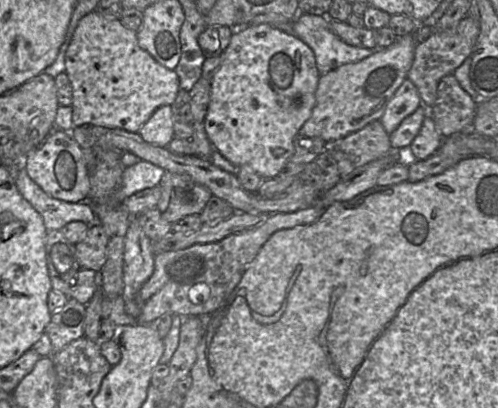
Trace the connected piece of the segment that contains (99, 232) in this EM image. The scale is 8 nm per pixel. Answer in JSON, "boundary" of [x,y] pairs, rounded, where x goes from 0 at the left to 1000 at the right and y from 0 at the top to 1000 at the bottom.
{"boundary":[[[179,554],[171,576],[151,598],[163,657],[203,667],[215,627],[215,576],[207,554]]]}

